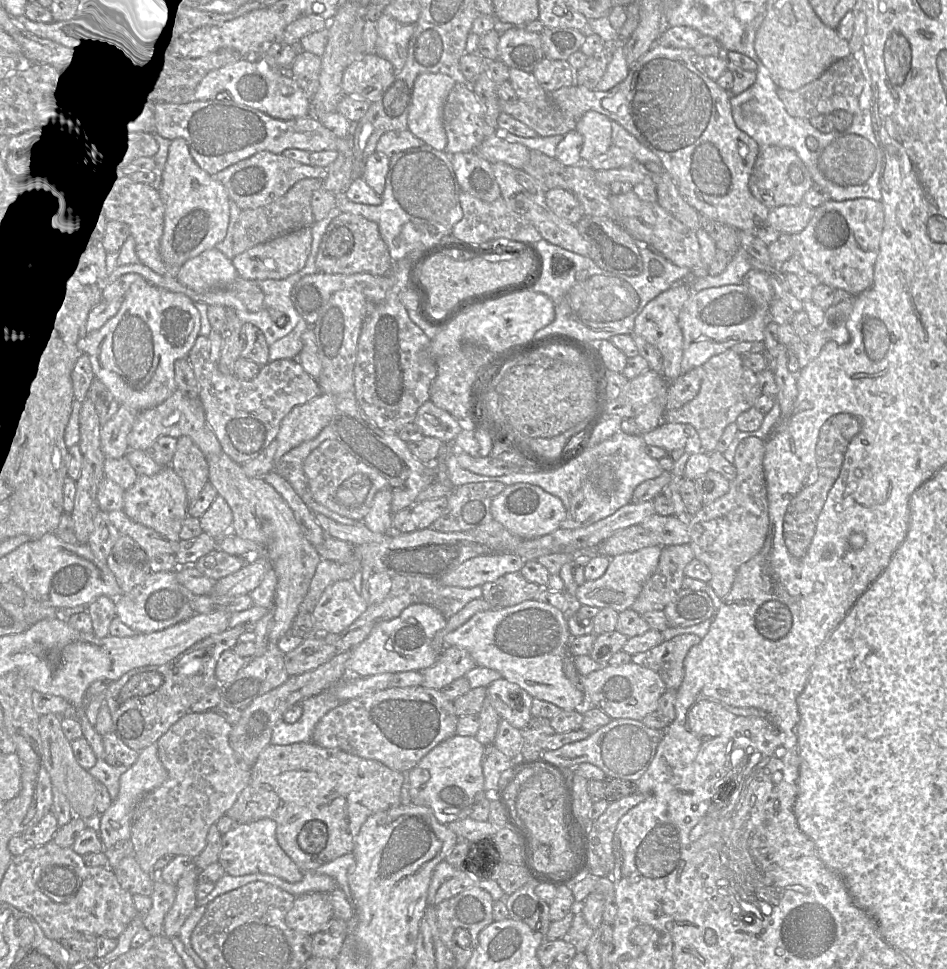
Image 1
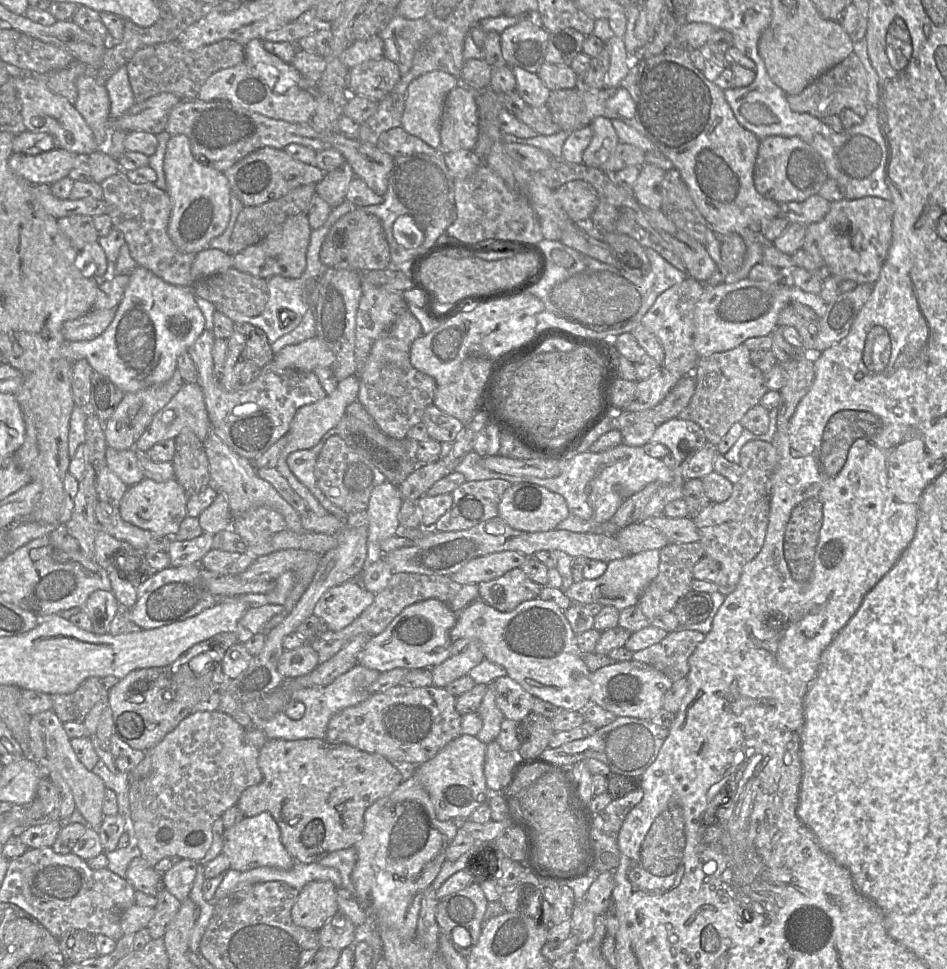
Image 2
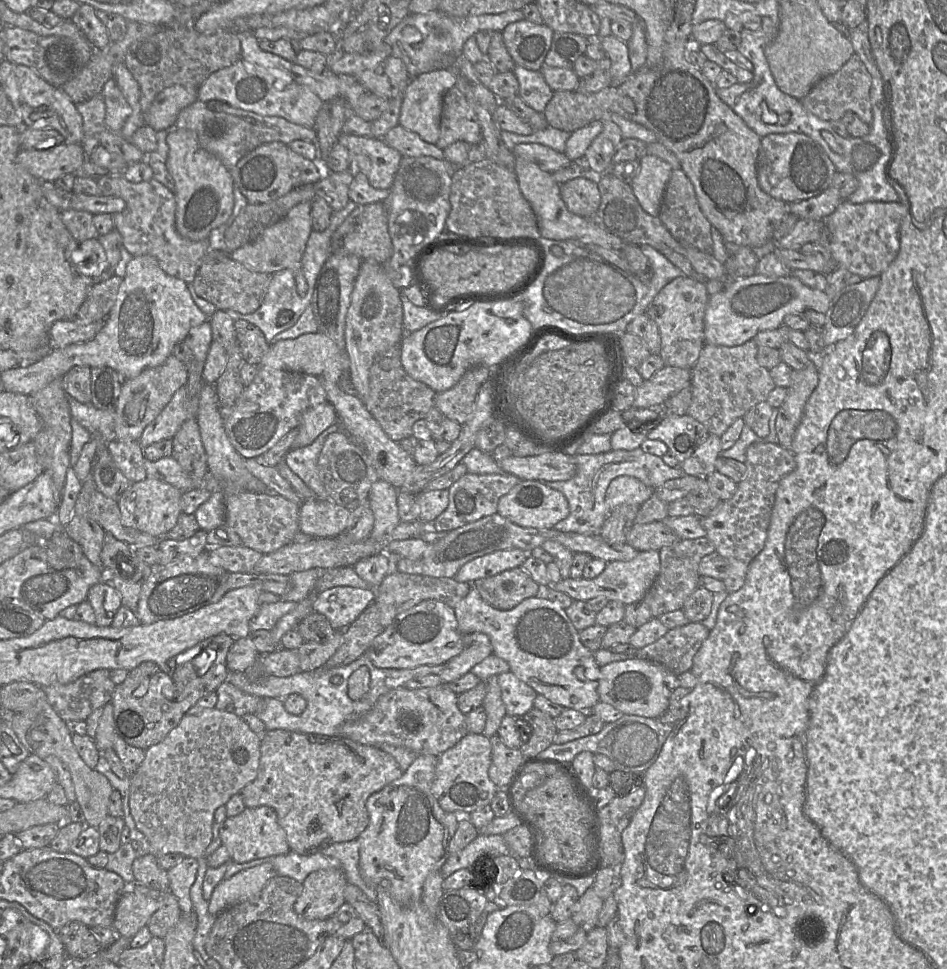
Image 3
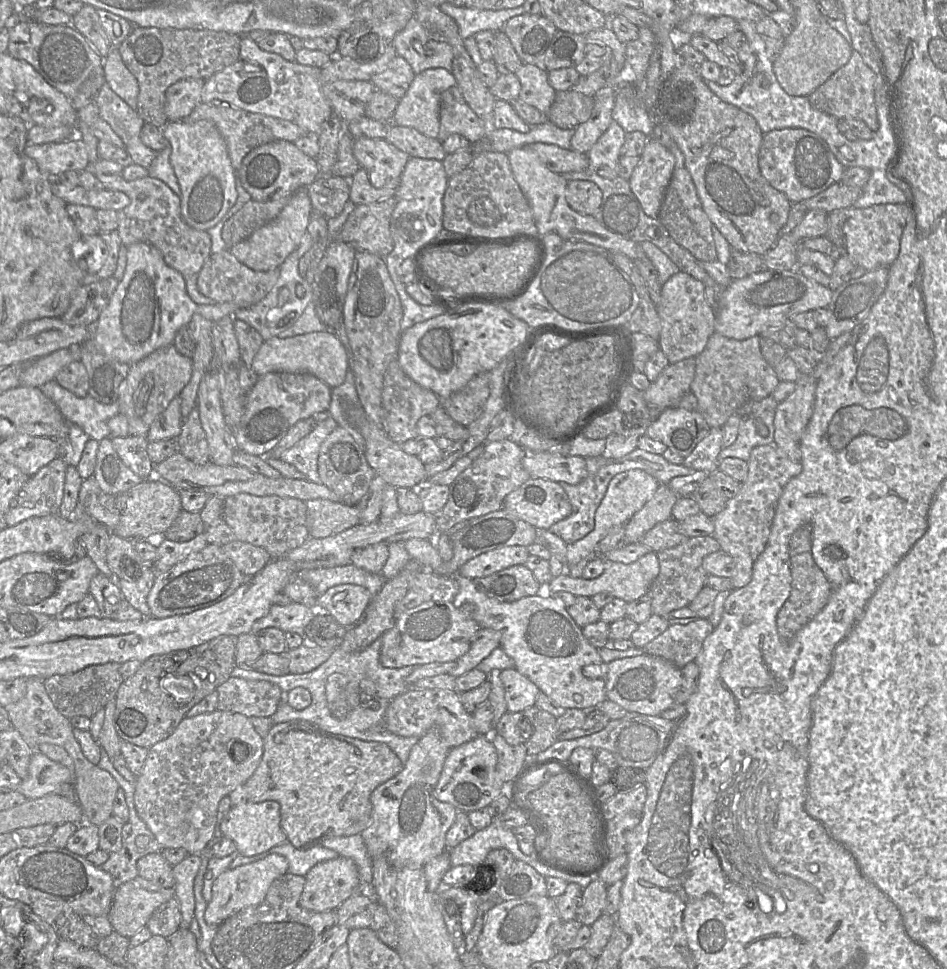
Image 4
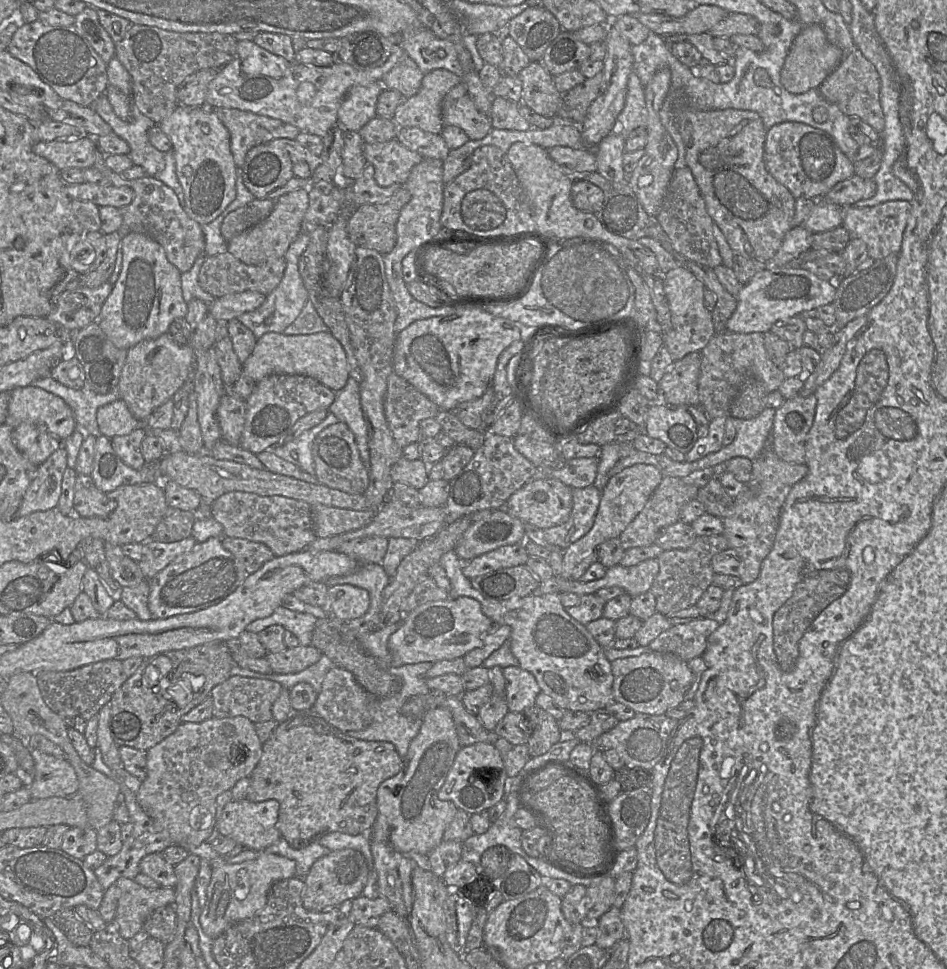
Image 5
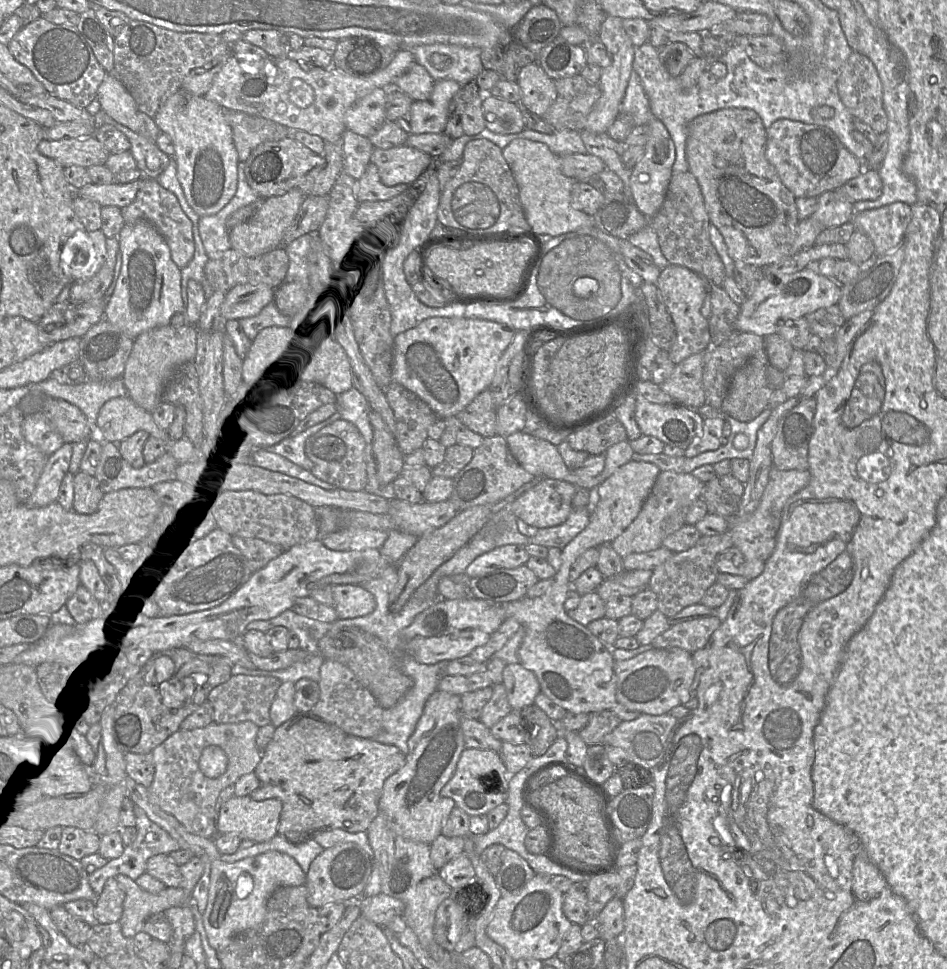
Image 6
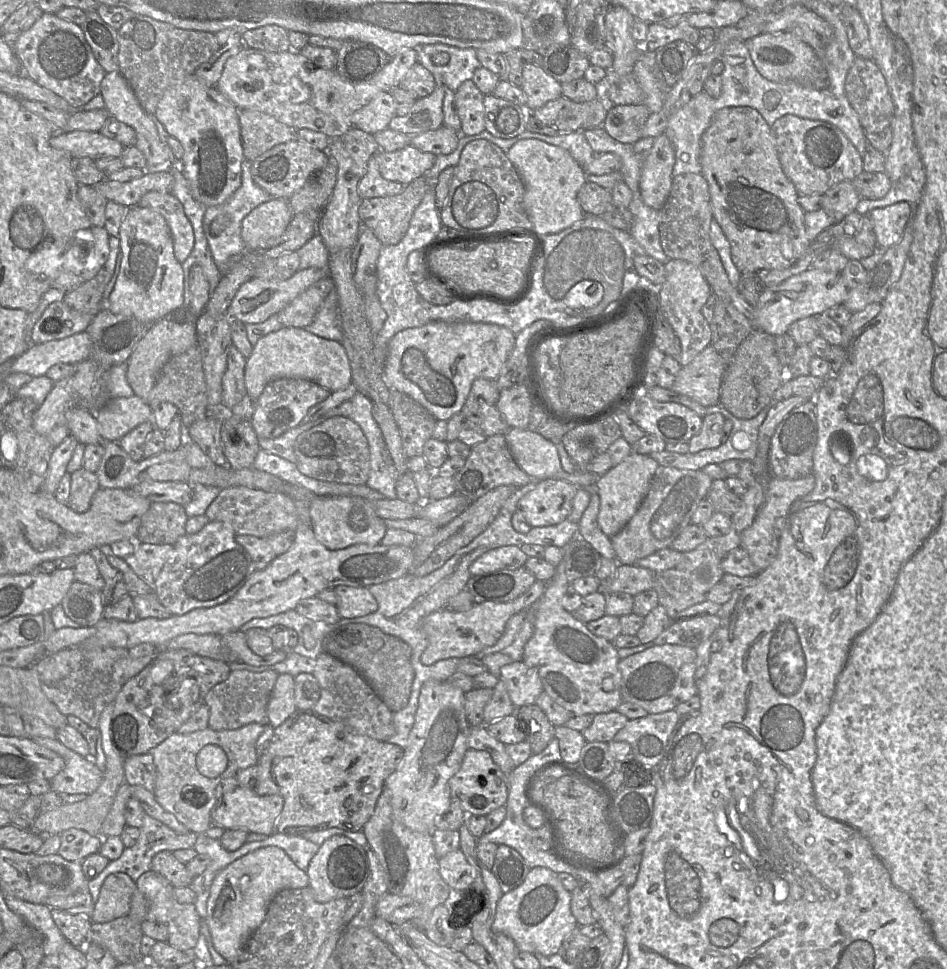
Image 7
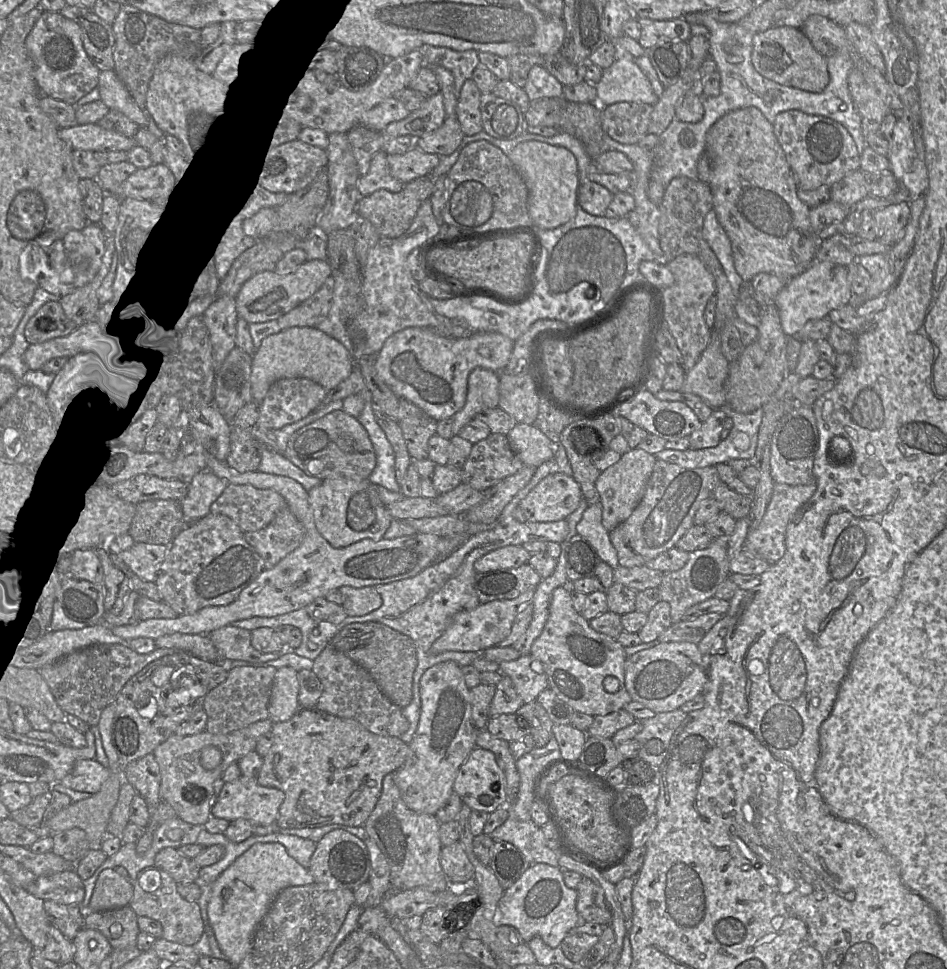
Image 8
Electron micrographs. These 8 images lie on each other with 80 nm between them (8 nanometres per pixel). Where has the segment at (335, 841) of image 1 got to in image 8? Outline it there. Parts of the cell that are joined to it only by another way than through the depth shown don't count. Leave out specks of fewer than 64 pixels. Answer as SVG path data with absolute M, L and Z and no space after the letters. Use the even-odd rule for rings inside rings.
M299 704L291 719L273 723L271 733L273 743L263 757L256 780L261 786L276 788L284 793L273 826L277 829L320 828L331 824L364 826L381 796L384 777L400 769L409 753L409 744L401 738L377 735L356 720L334 716L316 706Z

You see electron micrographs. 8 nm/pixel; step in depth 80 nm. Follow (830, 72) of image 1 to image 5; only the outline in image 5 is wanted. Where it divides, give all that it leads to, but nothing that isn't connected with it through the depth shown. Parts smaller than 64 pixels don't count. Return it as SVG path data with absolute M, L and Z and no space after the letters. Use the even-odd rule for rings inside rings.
M854 48L845 55L839 66L819 86L819 90L826 101L835 104L849 117L859 117L881 136L885 117L879 99L880 78L874 65L858 49Z

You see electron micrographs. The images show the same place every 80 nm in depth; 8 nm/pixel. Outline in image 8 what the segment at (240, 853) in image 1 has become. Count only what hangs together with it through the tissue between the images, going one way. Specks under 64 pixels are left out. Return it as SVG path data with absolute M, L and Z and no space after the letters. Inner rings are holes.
M240 776L234 782L225 783L211 808L211 816L229 822L245 819L254 826L272 828L277 820L284 793L276 788L258 784L256 778Z

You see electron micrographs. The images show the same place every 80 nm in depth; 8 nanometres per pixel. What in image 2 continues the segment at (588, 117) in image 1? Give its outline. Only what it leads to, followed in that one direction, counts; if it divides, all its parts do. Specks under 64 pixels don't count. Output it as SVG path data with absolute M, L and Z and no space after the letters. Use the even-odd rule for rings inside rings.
M603 116L591 122L593 137L583 152L582 160L587 166L600 168L619 143L619 138L611 120Z

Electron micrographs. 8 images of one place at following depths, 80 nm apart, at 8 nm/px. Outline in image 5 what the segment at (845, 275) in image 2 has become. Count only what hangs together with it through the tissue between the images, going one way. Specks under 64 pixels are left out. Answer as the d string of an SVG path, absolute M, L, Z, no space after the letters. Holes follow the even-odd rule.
M902 200L888 201L861 209L849 206L843 208L842 226L848 231L851 239L859 239L867 245L871 259L881 260L900 252L910 212L911 203Z

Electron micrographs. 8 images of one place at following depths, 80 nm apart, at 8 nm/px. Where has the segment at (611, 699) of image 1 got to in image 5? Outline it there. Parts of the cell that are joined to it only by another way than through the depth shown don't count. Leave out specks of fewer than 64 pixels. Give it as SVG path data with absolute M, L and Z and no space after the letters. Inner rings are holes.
M649 651L639 656L611 662L613 698L636 713L660 715L684 701L684 694L694 680L694 673L686 661L668 653Z

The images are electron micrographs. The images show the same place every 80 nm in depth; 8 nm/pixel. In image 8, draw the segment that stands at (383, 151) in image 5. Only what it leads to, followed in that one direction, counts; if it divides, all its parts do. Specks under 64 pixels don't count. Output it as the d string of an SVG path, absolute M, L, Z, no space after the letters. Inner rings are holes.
M417 146L404 154L388 154L387 161L392 176L407 184L416 178L431 175L439 164L440 156L426 153Z

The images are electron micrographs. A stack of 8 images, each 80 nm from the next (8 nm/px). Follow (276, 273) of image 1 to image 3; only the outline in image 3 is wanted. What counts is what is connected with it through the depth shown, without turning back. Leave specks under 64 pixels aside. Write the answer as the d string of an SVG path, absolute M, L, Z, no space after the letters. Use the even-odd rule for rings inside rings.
M310 201L293 206L279 221L265 228L253 241L230 252L230 256L250 271L272 273L283 269L294 272L297 292L300 296L307 293L307 282L301 271L302 256L312 229Z

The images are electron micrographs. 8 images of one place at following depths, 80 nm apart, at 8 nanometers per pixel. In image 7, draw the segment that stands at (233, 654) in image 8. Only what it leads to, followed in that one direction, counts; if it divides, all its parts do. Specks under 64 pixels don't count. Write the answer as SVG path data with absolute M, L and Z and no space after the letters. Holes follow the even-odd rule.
M241 630L226 633L221 636L221 639L237 660L251 666L269 666L279 663L285 660L289 651L289 649L274 650L266 656L257 655L248 646L246 633Z

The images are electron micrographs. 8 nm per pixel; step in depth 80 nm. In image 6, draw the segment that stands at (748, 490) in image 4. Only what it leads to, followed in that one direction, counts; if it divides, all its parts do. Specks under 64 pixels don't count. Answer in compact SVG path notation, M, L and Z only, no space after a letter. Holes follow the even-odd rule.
M771 468L769 481L758 507L748 516L735 516L730 520L729 532L733 546L738 548L745 558L743 577L751 581L764 570L765 564L776 546L783 508L786 502L797 492L805 488L810 481L809 470L779 470Z

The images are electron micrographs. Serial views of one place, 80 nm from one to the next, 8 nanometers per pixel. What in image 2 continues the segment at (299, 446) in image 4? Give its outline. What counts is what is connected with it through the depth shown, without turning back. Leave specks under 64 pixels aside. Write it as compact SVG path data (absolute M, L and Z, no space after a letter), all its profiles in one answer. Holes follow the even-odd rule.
M336 427L325 433L314 447L292 452L287 457L287 464L292 473L311 491L322 507L328 513L335 515L345 522L347 514L326 497L323 491L319 488L314 473L315 464L321 449L326 441L335 434L337 434Z

